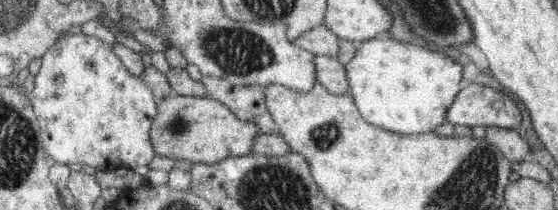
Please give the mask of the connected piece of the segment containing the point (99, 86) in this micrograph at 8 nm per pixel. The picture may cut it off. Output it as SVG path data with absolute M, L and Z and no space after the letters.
M91 35L63 36L41 57L41 69L35 75L34 83L33 91L28 94L29 100L39 120L44 150L55 163L72 167L84 164L98 169L103 167L101 163L107 165L119 157L121 151L121 155L127 155L127 161L135 155L135 159L141 159L141 165L148 166L157 156L150 142L150 129L157 113L158 99L146 83L127 71L109 43L103 43Z

